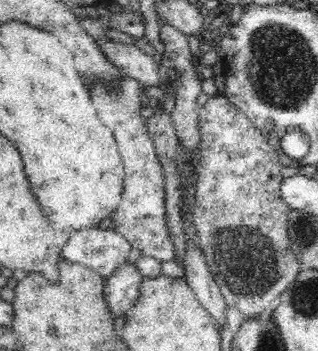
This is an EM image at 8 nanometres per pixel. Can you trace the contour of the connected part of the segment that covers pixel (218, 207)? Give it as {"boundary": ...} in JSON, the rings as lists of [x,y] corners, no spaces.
{"boundary":[[[214,95],[207,98],[199,111],[201,146],[199,150],[196,179],[196,201],[192,219],[195,224],[196,241],[211,274],[220,285],[223,300],[234,306],[245,319],[257,317],[277,305],[284,290],[295,282],[302,272],[301,263],[291,249],[288,218],[291,209],[282,199],[280,186],[284,181],[279,152],[269,144],[253,122],[227,97]]]}

